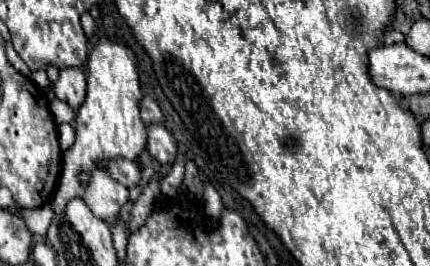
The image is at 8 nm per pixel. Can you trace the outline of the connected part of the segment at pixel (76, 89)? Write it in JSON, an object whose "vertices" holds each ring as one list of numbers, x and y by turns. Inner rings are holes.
{"vertices":[[61,69,53,91,57,99,65,101,73,111,77,111,81,101,85,101,85,85,85,73,81,69]]}

